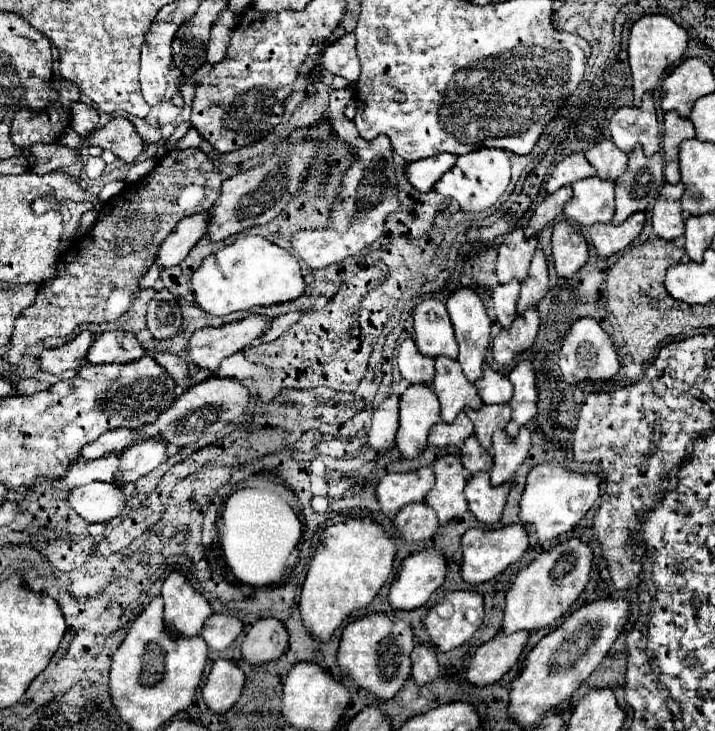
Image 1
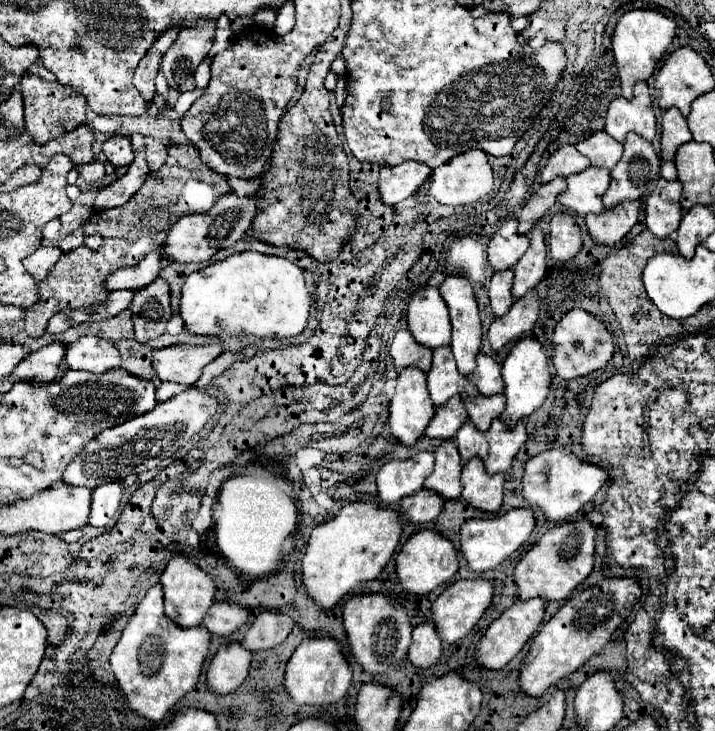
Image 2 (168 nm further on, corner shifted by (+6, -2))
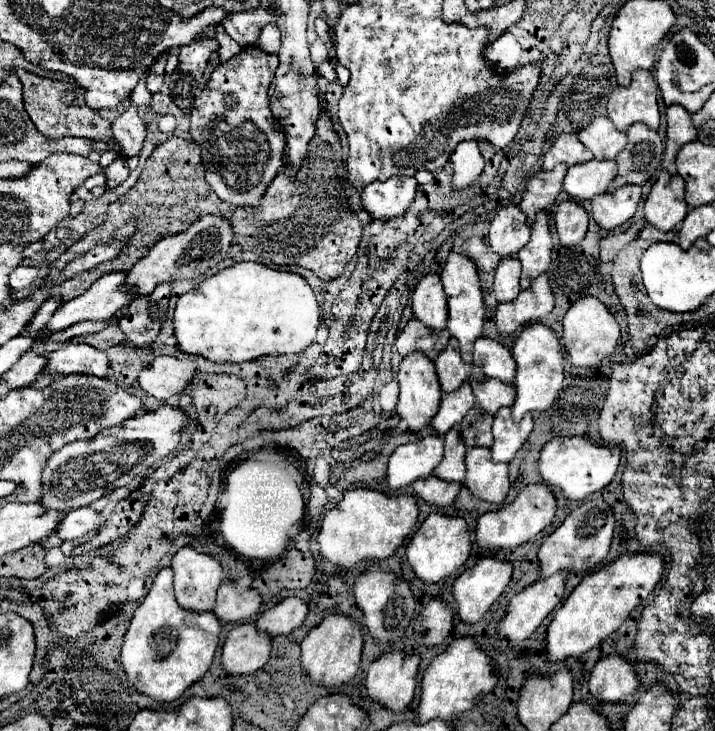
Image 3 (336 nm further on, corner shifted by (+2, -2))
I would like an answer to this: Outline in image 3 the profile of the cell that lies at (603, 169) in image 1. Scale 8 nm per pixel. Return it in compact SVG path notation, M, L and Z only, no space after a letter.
M596 118L578 134L578 138L596 160L614 160L628 144L626 134L618 132L608 118Z

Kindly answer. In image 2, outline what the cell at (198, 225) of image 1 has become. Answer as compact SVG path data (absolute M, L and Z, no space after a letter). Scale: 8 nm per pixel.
M156 248L152 254L142 258L136 266L120 268L108 276L108 282L104 282L104 288L108 292L114 290L140 290L154 282L162 270L162 248Z

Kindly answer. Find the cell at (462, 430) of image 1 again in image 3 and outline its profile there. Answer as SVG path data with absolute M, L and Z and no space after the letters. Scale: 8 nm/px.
M462 384L456 392L450 394L442 394L442 402L440 402L440 410L438 414L432 418L430 426L444 436L450 428L454 428L456 424L462 422L462 418L466 416L466 412L474 406L474 396L472 396L472 388L470 384Z

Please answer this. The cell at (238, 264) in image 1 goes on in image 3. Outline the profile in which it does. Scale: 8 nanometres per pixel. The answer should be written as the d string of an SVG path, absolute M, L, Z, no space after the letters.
M238 262L178 298L174 334L178 348L188 354L202 354L212 362L244 362L266 354L302 352L314 342L318 318L314 292L300 274Z

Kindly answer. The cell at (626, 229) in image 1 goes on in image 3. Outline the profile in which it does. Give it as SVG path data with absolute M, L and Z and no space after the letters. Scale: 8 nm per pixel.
M624 186L612 194L606 192L604 196L596 196L596 200L592 200L592 218L604 230L620 228L634 216L640 198L640 186Z

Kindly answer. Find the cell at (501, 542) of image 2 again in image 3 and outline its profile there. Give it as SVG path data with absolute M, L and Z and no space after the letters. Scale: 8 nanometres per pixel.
M534 484L534 486L526 486L514 502L506 504L500 510L492 510L486 512L478 518L478 526L476 526L476 542L480 546L480 550L514 550L518 546L522 546L524 542L528 542L530 538L534 538L536 534L540 534L552 520L556 512L556 498L554 494L548 490L548 486L544 484Z

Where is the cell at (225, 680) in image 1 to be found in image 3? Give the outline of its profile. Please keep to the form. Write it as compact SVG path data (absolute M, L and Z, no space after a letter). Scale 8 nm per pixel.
M242 624L230 630L222 648L222 668L230 676L254 674L270 658L270 638L258 636L256 626Z

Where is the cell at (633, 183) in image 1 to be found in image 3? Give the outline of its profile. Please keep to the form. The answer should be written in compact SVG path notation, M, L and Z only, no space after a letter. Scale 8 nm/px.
M632 124L626 134L628 146L616 158L618 176L616 182L612 182L612 192L626 184L642 186L650 182L658 174L662 162L664 144L658 132L646 128L644 124Z

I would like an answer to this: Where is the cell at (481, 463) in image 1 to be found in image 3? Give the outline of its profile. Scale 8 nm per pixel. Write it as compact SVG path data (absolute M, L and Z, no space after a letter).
M474 406L472 412L468 412L468 416L464 416L462 424L460 424L460 432L462 432L462 440L466 442L468 448L474 446L486 446L490 448L494 438L492 438L492 416L488 416L486 412L480 412L480 408Z

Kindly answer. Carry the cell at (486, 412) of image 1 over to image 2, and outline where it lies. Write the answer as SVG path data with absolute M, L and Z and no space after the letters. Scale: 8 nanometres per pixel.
M478 394L472 400L464 400L464 404L476 428L480 432L486 432L490 428L490 422L504 412L504 394L496 394L496 396Z

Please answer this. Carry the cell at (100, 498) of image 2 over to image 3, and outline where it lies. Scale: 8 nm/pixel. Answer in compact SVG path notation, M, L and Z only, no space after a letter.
M94 504L84 506L84 508L76 508L76 510L68 512L68 516L62 520L58 536L62 540L80 538L88 532L98 530L100 524L102 524L102 516L100 516L100 510L94 508Z

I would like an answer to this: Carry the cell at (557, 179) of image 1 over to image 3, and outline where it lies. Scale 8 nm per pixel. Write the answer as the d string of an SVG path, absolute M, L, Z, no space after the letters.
M562 134L544 154L544 170L552 170L558 162L564 162L566 166L576 166L592 158L592 152L574 134Z

